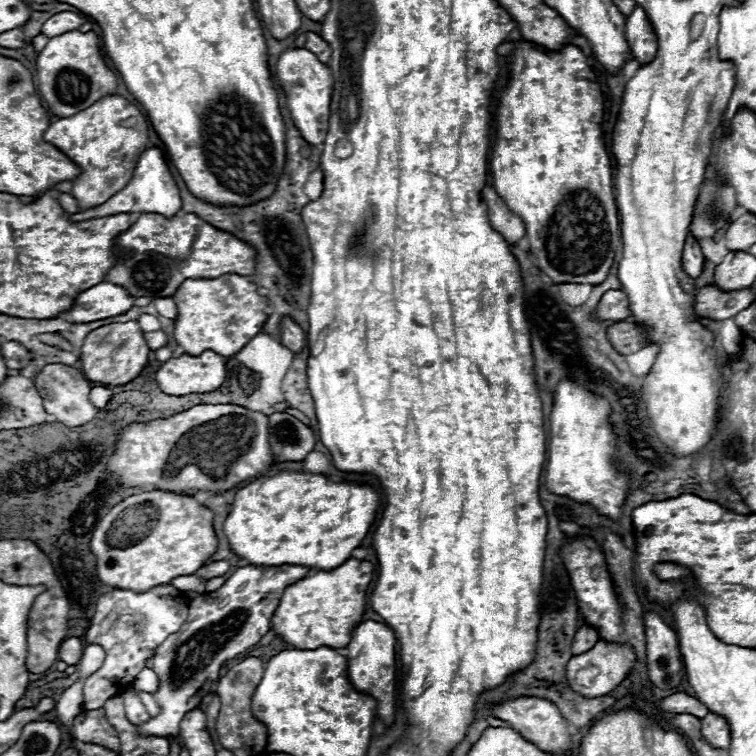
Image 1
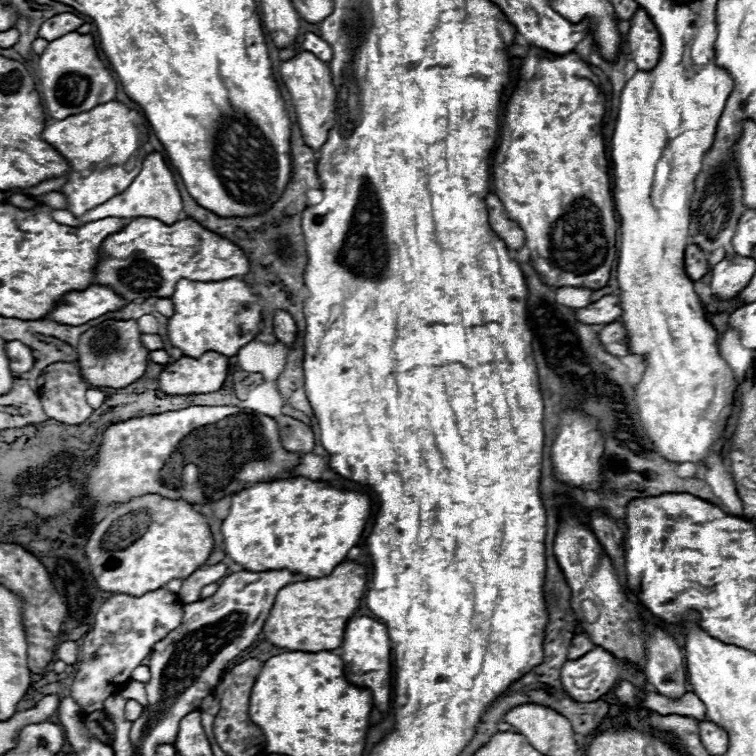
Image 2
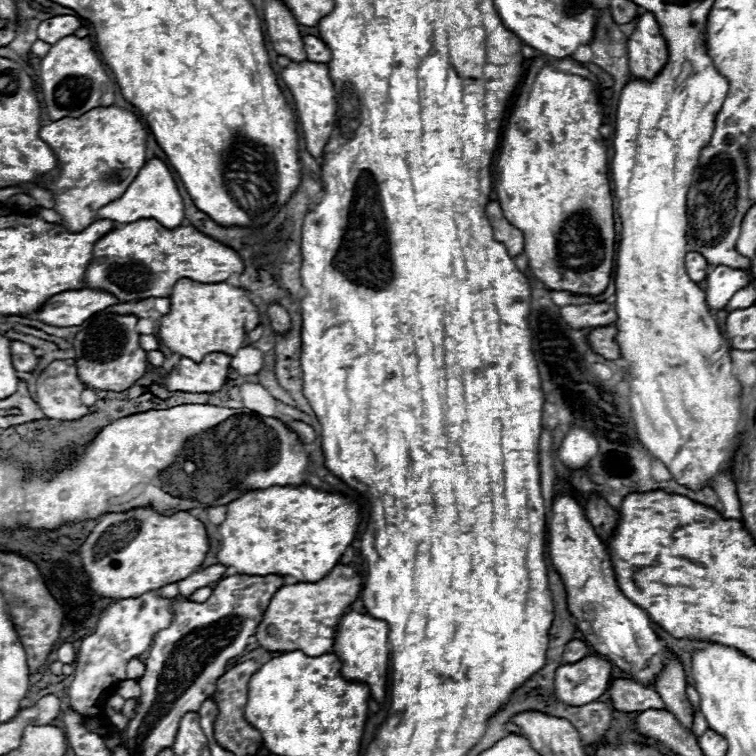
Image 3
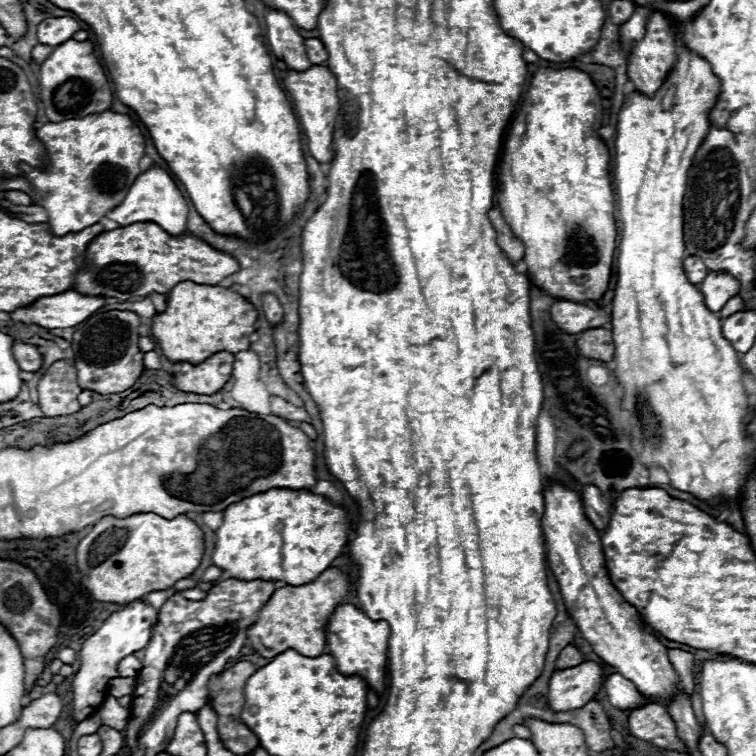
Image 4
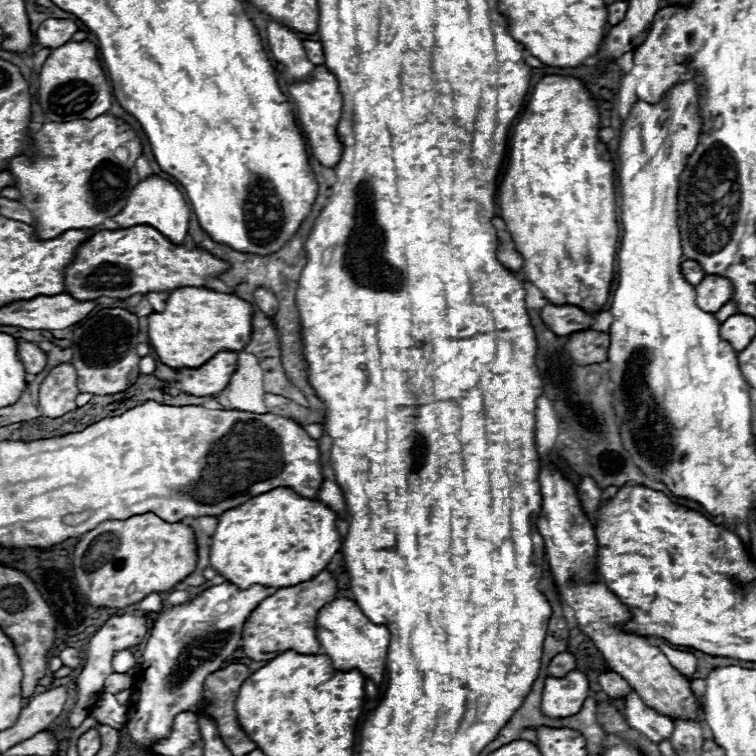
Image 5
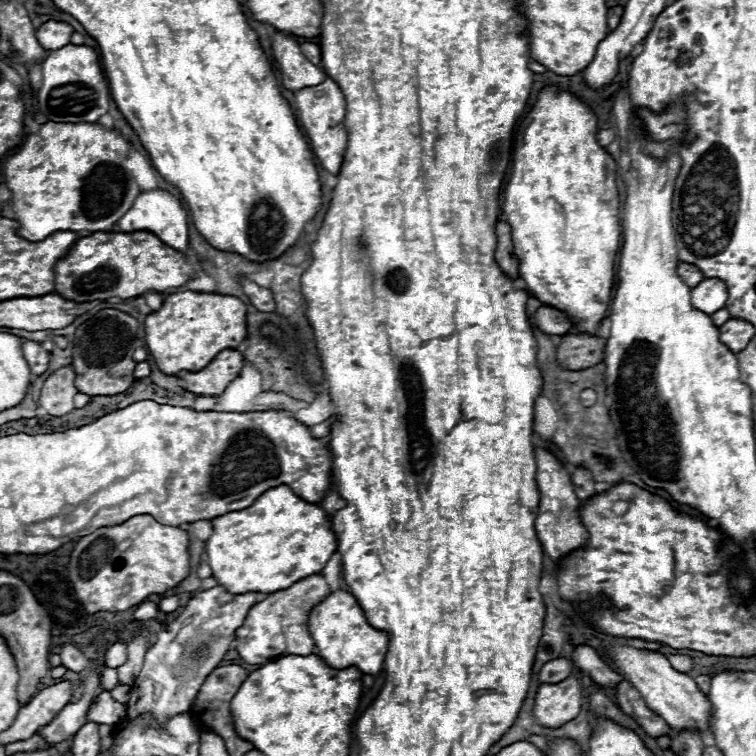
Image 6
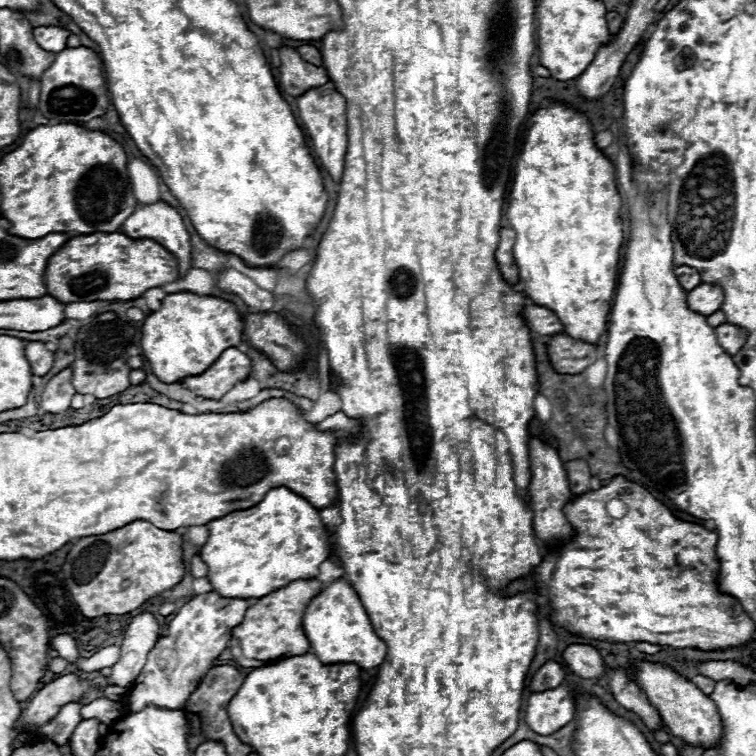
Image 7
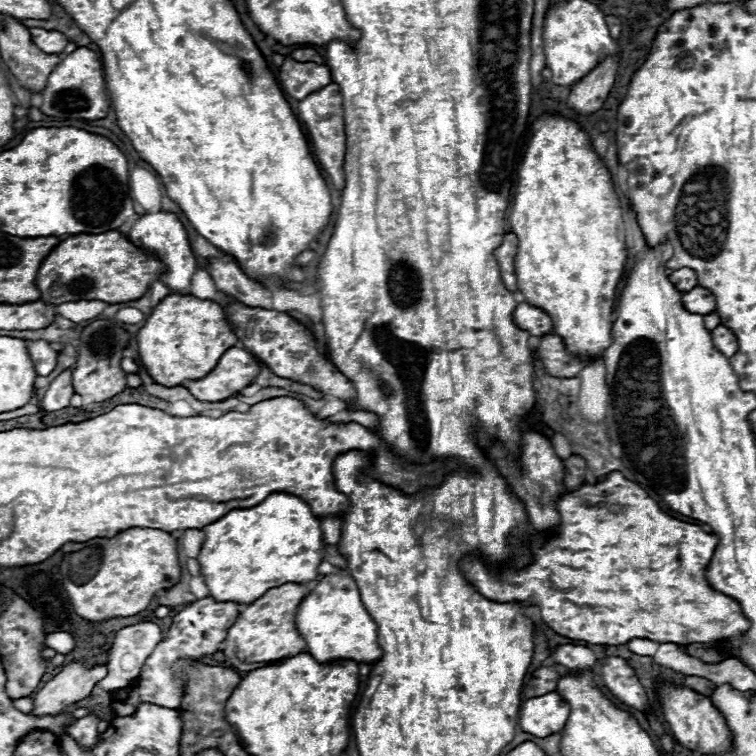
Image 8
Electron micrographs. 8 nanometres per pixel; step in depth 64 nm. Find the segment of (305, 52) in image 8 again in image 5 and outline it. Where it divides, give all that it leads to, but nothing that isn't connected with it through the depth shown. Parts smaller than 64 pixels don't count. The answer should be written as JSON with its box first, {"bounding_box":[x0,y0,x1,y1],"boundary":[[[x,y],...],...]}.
{"bounding_box":[304,40,324,66],"boundary":[[[306,40],[304,42],[304,50],[306,50],[306,56],[312,64],[320,66],[324,64],[324,52],[322,52],[322,44],[320,42],[312,42],[312,40]]]}

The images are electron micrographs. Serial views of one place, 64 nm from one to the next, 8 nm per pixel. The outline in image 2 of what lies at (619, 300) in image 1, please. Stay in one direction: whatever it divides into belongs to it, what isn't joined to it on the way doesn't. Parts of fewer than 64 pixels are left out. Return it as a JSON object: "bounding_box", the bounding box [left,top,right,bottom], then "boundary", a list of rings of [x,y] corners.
{"bounding_box":[574,296,622,324],"boundary":[[[604,296],[594,304],[588,304],[586,308],[576,308],[574,310],[576,318],[580,318],[580,322],[588,322],[588,324],[612,324],[616,320],[620,320],[622,310],[618,304],[618,296]]]}

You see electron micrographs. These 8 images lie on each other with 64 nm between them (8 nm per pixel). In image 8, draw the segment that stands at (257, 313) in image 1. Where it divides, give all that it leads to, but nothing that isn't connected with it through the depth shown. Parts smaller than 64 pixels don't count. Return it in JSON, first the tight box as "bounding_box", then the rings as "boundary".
{"bounding_box":[136,294,238,388],"boundary":[[[170,294],[160,304],[148,314],[144,320],[144,326],[138,330],[136,336],[138,342],[138,356],[144,366],[144,370],[150,374],[150,378],[166,388],[180,386],[184,380],[200,380],[204,374],[212,372],[220,360],[220,356],[238,344],[238,336],[234,334],[232,326],[226,320],[224,308],[214,302],[214,300],[200,300],[196,296],[180,296],[180,294]]]}

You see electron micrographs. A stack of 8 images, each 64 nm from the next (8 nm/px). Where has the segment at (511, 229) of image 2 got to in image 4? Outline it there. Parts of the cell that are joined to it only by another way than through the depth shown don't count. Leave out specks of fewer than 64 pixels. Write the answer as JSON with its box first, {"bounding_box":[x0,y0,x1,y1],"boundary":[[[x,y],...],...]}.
{"bounding_box":[488,208,524,264],"boundary":[[[492,208],[490,214],[488,214],[494,230],[496,230],[496,240],[498,240],[498,246],[500,250],[504,252],[504,256],[512,262],[512,264],[518,264],[524,256],[524,246],[522,242],[512,234],[512,230],[508,228],[508,224],[504,222],[504,216],[500,214],[498,208]]]}

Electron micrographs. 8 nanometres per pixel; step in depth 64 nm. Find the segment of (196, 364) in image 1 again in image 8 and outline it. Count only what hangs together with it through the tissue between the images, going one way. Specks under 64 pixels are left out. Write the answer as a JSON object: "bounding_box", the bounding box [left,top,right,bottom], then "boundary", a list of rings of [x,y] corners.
{"bounding_box":[182,348,260,402],"boundary":[[[228,348],[216,368],[200,378],[188,380],[182,386],[200,402],[224,402],[230,396],[242,392],[260,374],[258,360],[244,348]]]}

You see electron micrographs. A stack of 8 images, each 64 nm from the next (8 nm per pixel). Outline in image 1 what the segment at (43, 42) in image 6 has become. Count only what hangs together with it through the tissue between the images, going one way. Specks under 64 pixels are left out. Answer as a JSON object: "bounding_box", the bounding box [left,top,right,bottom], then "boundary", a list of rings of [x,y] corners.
{"bounding_box":[42,12,84,38],"boundary":[[[60,12],[60,14],[54,14],[52,18],[48,18],[42,26],[42,34],[46,34],[48,38],[54,38],[54,36],[60,36],[64,32],[70,32],[70,30],[76,30],[78,26],[84,24],[84,18],[74,14],[74,12]]]}

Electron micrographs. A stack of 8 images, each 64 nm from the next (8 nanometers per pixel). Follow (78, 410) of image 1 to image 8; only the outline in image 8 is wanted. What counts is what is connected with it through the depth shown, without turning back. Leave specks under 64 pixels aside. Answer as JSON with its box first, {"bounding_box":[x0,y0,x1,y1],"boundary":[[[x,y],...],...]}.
{"bounding_box":[42,370,74,412],"boundary":[[[64,370],[58,378],[54,378],[42,398],[42,410],[56,412],[70,404],[70,398],[74,394],[72,388],[72,370]]]}

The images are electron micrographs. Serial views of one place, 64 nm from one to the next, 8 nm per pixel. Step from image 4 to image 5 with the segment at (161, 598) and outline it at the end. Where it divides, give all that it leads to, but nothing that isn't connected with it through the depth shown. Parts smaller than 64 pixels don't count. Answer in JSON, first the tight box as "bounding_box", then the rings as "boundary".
{"bounding_box":[136,594,162,614],"boundary":[[[150,594],[144,600],[140,600],[136,606],[138,606],[138,610],[144,610],[144,614],[152,614],[152,612],[162,610],[162,600],[158,594]]]}

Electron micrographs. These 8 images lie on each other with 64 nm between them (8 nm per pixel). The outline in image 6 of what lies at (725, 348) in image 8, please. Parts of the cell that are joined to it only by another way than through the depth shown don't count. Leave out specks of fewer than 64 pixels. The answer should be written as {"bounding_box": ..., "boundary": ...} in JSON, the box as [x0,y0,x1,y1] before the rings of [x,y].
{"bounding_box":[718,318,754,354],"boundary":[[[730,318],[726,324],[722,324],[718,328],[718,332],[720,332],[720,342],[724,342],[736,354],[736,352],[744,350],[744,346],[754,336],[754,326],[744,320]]]}

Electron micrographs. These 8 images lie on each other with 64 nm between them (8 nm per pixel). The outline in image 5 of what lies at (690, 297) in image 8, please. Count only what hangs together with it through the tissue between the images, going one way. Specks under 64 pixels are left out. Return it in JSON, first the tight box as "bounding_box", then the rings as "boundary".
{"bounding_box":[696,276,732,312],"boundary":[[[706,276],[696,286],[696,304],[704,312],[718,312],[732,298],[732,284],[722,276]]]}

